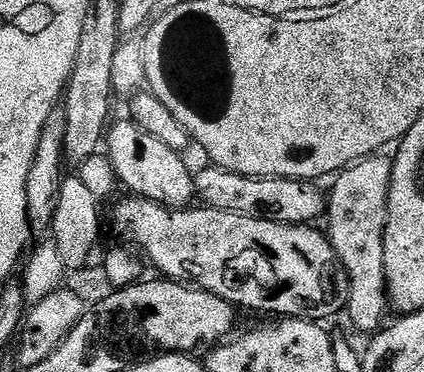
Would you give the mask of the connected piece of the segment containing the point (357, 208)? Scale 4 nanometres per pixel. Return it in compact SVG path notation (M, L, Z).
M372 155L342 170L334 178L331 193L329 189L325 210L327 240L339 262L347 269L349 279L345 313L366 335L374 334L384 324L383 316L389 313L387 280L383 277L383 232L387 222L392 158L383 156L387 155Z

